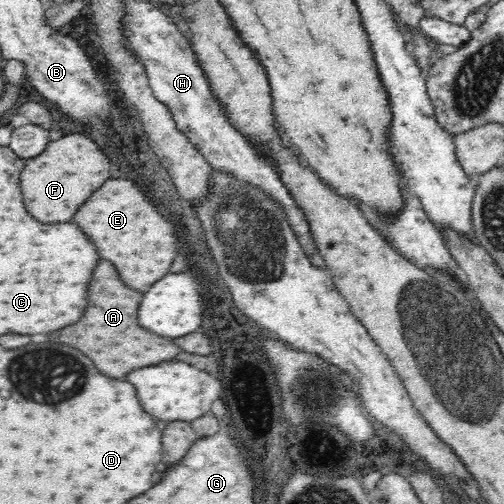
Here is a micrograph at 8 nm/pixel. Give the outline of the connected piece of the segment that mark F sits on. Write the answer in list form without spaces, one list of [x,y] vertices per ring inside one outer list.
[[[71,133],[50,141],[42,154],[26,162],[26,168],[20,174],[28,214],[40,222],[72,220],[78,206],[84,204],[106,180],[110,180],[110,166],[110,157],[84,133]]]

